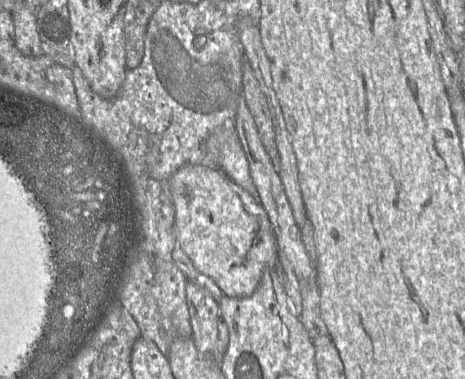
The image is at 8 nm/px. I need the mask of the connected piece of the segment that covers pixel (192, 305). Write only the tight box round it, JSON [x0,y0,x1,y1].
[185,281,223,363]

